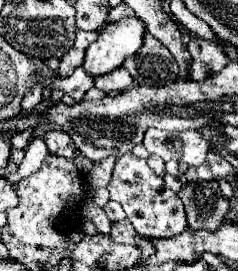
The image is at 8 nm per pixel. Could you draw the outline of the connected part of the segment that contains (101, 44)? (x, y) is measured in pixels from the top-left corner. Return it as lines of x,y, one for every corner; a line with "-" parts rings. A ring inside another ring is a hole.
138,16
108,22
100,30
96,42
92,42
90,48
86,50
82,66
94,78
114,68
120,68
128,56
134,56
140,50
144,34
146,34
144,22

